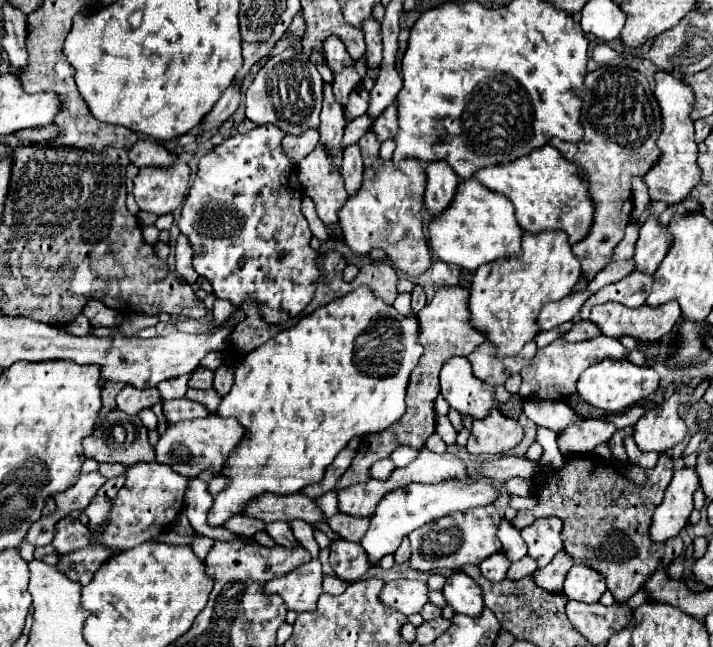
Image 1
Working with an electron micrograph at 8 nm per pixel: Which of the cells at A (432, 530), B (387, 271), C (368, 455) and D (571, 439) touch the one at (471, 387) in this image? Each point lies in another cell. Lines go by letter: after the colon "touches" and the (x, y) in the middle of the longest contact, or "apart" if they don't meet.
A: apart
B: apart
C: touches (445, 364)
D: apart

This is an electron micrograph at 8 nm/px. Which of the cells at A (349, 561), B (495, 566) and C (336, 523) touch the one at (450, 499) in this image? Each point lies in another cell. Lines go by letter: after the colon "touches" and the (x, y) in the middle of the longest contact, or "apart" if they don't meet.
A: touches (365, 553)
B: apart
C: touches (366, 529)

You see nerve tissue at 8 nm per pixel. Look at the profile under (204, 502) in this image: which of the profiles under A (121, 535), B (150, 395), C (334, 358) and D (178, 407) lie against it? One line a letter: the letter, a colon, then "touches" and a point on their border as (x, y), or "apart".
A: touches (184, 495)
B: apart
C: touches (207, 514)
D: apart

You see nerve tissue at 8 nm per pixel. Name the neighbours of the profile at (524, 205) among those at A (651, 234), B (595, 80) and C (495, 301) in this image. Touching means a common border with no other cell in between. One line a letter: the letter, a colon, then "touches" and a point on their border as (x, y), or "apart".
A: apart
B: touches (588, 188)
C: touches (551, 231)

